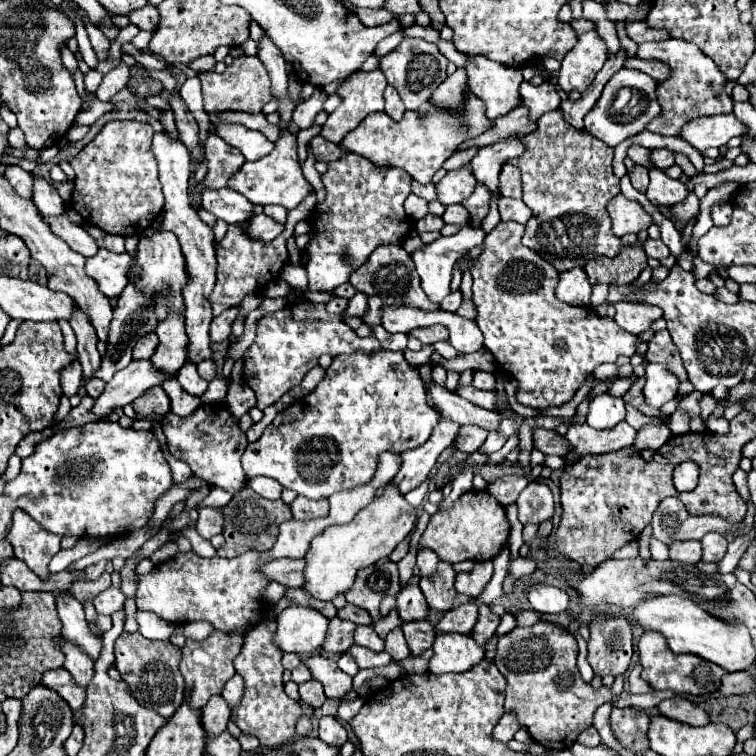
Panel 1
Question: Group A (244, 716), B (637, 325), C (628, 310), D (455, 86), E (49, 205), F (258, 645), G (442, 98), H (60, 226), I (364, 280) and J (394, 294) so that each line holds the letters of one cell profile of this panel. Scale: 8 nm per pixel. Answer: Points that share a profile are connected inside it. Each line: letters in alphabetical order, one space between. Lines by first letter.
A F
B C
D G
E
H
I J

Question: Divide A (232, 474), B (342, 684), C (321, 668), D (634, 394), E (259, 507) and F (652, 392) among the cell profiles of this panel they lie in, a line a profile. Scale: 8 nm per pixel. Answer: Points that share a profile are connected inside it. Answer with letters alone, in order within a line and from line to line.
A
B C
D
E
F

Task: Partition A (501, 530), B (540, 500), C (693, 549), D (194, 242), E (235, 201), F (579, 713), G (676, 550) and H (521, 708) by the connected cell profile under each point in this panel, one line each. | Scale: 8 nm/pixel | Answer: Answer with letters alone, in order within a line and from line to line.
A
B
C G
D
E
F H

